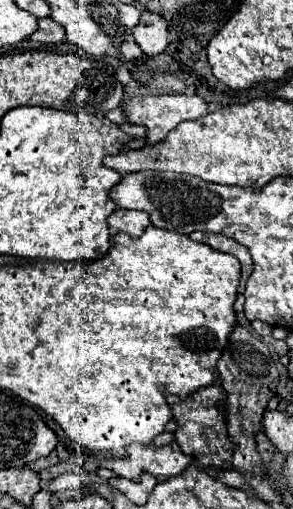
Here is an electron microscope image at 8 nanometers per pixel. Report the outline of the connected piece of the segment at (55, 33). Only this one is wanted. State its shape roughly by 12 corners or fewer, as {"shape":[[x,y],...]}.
{"shape":[[50,17],[38,19],[30,35],[38,43],[64,43],[66,31]]}

